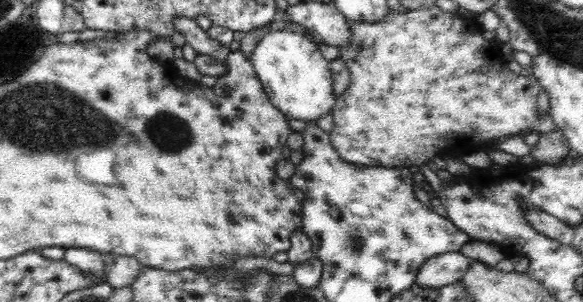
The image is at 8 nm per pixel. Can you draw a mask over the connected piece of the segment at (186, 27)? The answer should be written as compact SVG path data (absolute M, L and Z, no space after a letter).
M179 17L174 21L175 31L180 31L186 35L187 44L191 45L195 51L204 56L210 55L212 59L225 64L226 69L230 57L230 50L218 40L211 39L207 32L203 31L196 23L196 20Z

